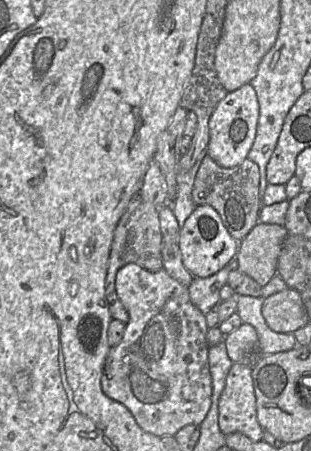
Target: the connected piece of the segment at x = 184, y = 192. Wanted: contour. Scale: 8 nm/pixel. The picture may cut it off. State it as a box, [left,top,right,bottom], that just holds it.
[168,151,207,227]

